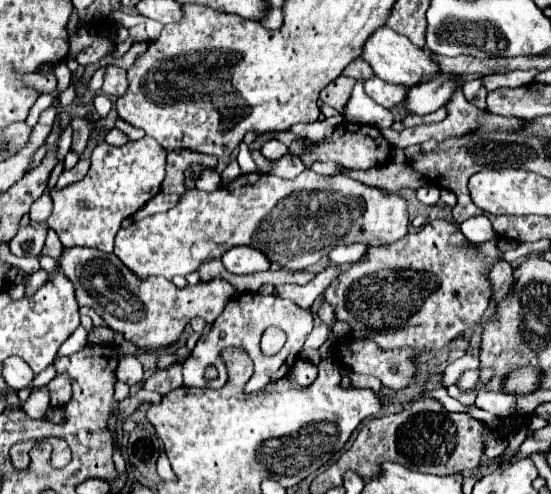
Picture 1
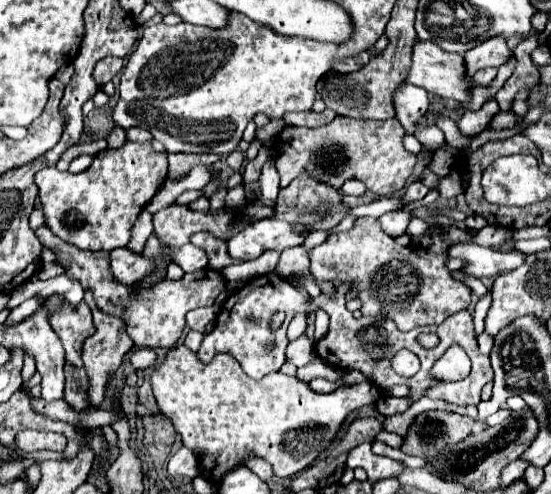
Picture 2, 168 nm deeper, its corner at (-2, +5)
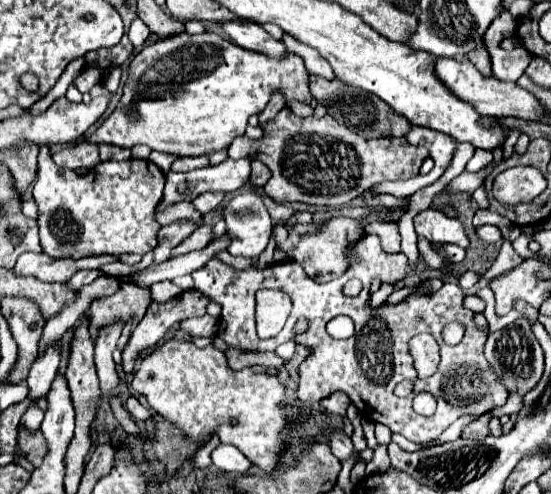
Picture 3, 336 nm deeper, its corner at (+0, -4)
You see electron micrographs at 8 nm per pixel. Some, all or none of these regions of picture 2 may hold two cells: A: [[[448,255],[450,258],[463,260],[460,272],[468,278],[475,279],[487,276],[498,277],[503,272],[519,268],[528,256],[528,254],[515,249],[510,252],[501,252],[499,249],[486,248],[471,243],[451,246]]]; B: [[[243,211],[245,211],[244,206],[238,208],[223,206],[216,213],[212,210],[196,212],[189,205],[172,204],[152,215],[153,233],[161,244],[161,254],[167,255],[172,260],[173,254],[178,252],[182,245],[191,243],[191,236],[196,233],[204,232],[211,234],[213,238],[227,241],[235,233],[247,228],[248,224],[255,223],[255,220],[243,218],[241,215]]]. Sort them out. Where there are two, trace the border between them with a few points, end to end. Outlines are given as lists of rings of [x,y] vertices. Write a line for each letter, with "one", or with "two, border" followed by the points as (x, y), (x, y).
A: one
B: one

